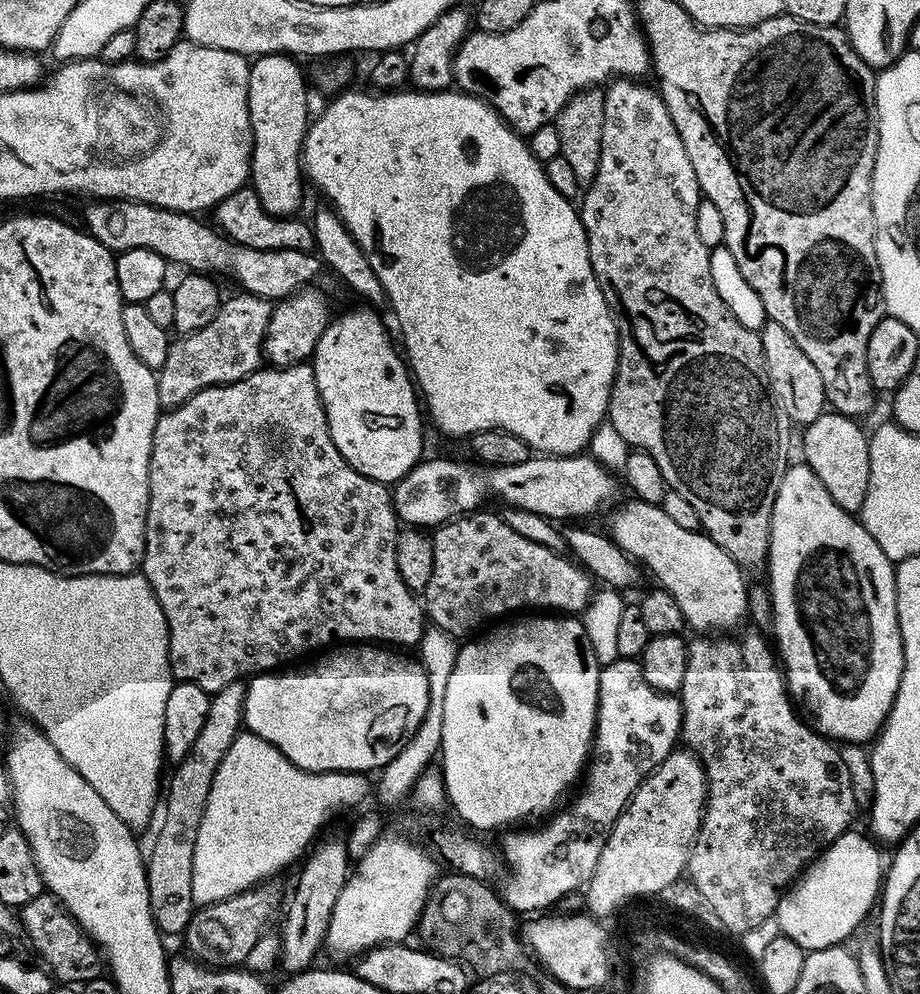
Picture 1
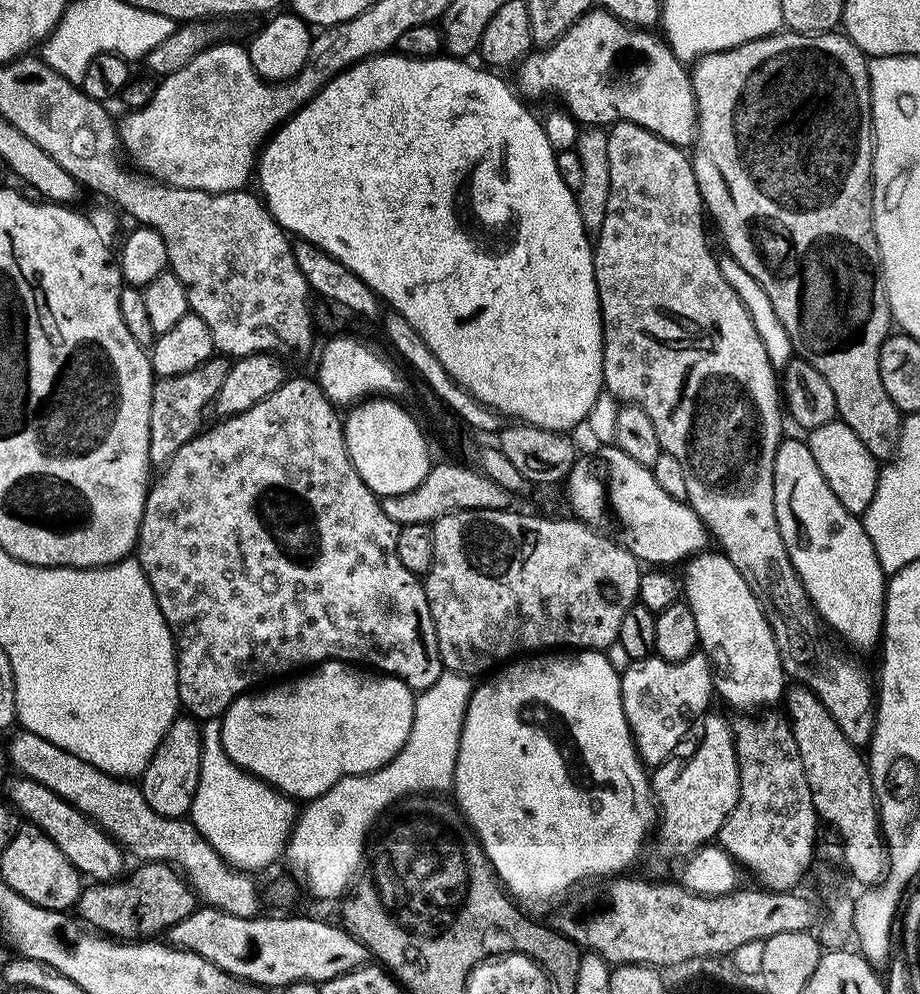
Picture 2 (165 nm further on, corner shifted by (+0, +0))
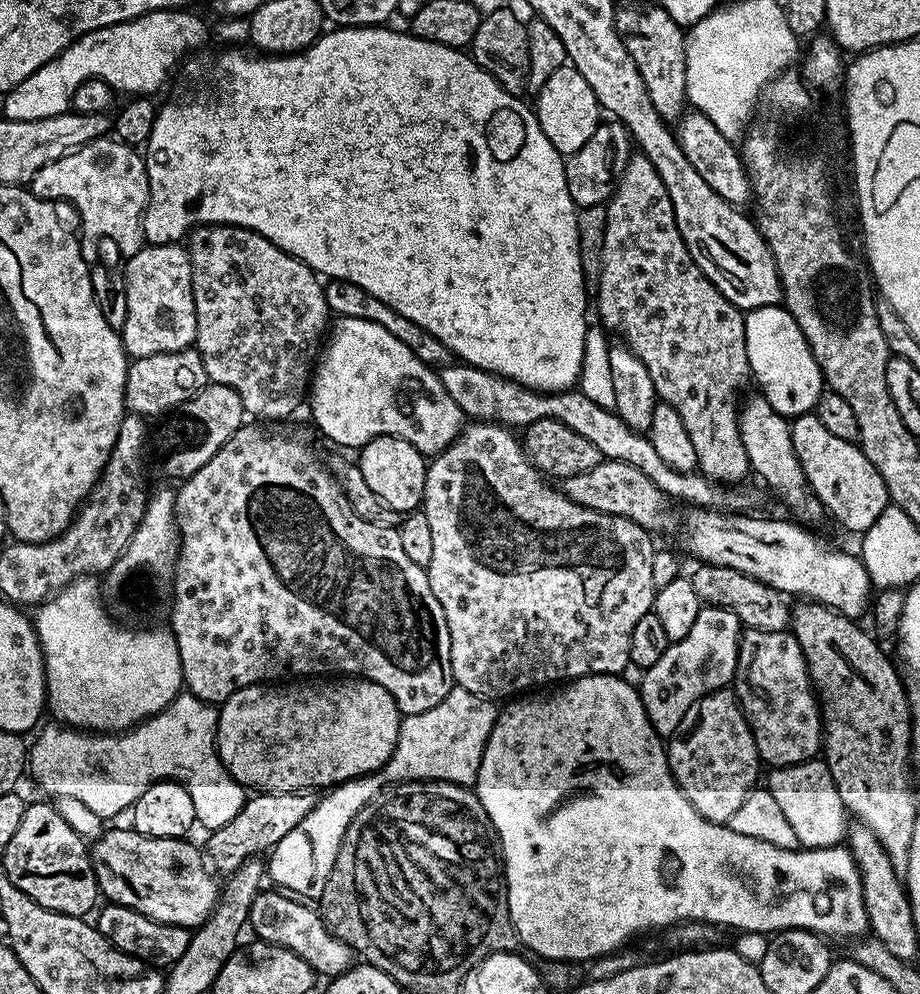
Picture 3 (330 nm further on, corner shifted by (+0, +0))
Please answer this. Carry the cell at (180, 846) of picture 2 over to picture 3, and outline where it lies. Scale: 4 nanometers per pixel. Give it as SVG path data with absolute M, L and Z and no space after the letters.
M268 890L261 891L260 895L257 896L254 903L252 903L252 914L250 917L250 928L253 928L256 931L255 935L259 937L259 939L264 940L268 944L277 944L278 946L282 946L286 950L294 950L294 954L298 954L298 958L302 958L303 960L308 963L308 965L317 972L321 977L324 978L331 978L333 976L341 976L345 970L348 968L353 967L354 964L354 953L348 945L344 944L342 941L339 940L332 932L332 929L328 927L327 924L324 923L324 917L320 915L319 911L315 907L307 908L305 901L300 898L293 898L291 895L285 894L283 891L280 890L272 890L276 892L268 892Z

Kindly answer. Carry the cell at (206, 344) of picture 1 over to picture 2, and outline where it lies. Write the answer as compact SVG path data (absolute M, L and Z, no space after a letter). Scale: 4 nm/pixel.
M213 358L200 368L190 370L190 374L165 376L153 383L150 402L150 458L153 465L168 464L170 458L174 458L174 454L178 454L182 446L186 446L186 442L198 435L205 423L204 411L213 407L213 401L222 389L229 367L227 359Z

